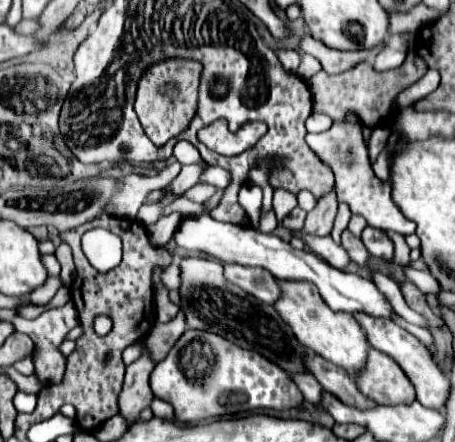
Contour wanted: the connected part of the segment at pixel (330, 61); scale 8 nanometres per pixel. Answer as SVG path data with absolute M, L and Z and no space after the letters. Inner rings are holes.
M305 35L299 43L299 47L313 55L323 67L327 67L329 73L337 75L337 73L343 73L351 67L355 67L355 63L363 63L363 61L369 61L371 57L375 57L379 51L383 51L385 47L385 41L379 43L379 47L371 49L371 51L339 51L339 49L331 49L327 47L325 43L319 43L317 39L313 39L311 35Z

